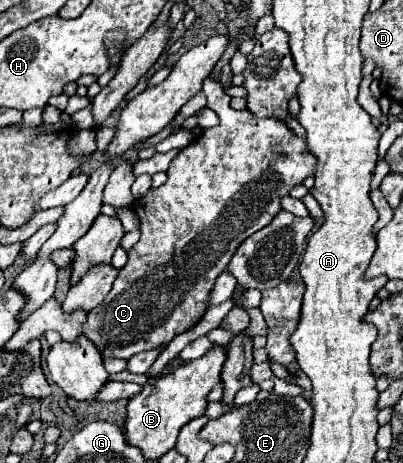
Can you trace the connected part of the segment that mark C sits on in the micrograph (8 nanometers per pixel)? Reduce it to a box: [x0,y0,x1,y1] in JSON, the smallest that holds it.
[84,77,314,359]

